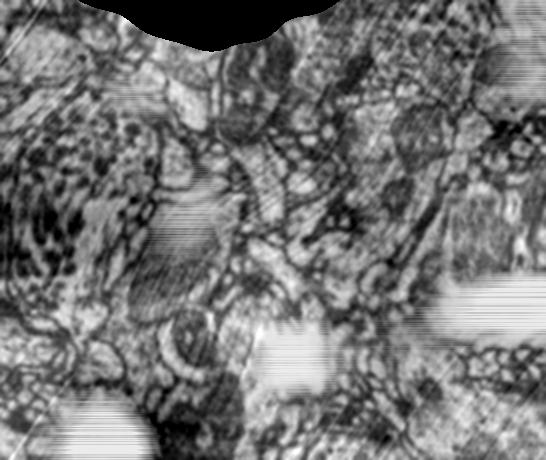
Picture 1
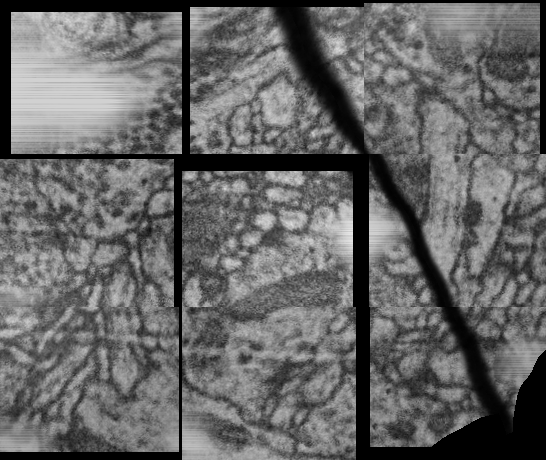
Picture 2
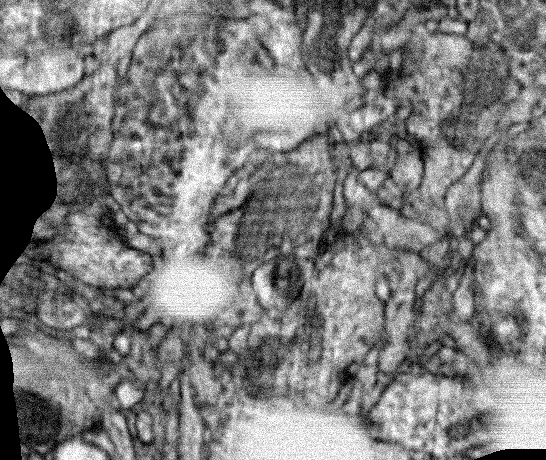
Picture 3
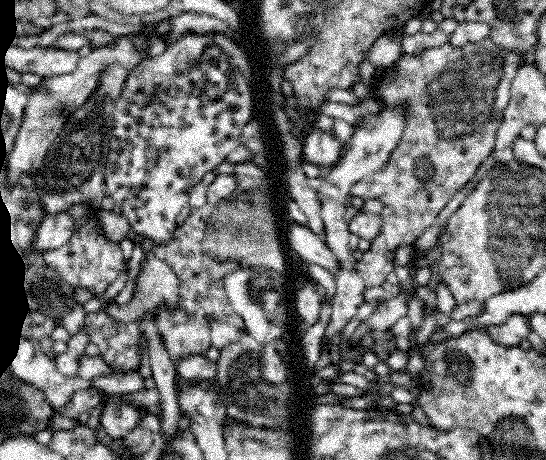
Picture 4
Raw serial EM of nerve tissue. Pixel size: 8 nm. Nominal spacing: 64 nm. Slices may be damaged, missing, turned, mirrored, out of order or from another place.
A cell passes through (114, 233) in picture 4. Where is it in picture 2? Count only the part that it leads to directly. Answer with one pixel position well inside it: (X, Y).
(107, 254)

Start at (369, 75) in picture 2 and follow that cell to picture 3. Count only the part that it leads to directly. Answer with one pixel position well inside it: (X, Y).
(447, 25)

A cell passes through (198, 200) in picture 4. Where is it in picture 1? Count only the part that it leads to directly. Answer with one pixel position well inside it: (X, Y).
(117, 266)

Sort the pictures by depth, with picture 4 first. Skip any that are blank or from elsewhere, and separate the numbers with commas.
4, 1, 3, 2

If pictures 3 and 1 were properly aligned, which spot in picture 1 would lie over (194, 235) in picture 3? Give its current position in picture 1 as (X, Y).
(93, 310)

